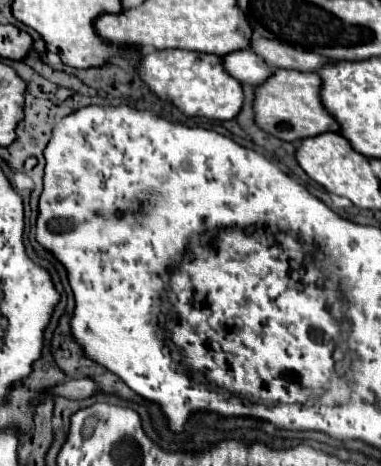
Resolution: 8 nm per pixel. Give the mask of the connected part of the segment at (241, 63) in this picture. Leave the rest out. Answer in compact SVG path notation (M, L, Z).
M237 50L233 54L225 54L223 64L225 64L223 66L225 72L241 80L241 84L251 84L251 86L265 82L265 78L269 78L271 72L271 68L261 58L257 58L257 54L253 54L251 50Z

